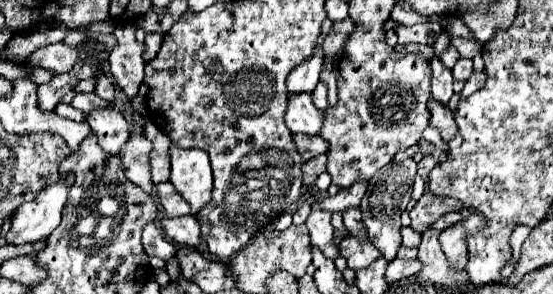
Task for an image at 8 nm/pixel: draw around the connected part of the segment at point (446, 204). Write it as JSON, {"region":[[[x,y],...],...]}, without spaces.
{"region":[[[429,189],[423,193],[423,197],[417,201],[417,205],[411,209],[411,229],[417,233],[425,233],[425,229],[431,227],[433,221],[437,221],[441,215],[449,211],[461,211],[459,201],[451,197],[437,197]]]}

